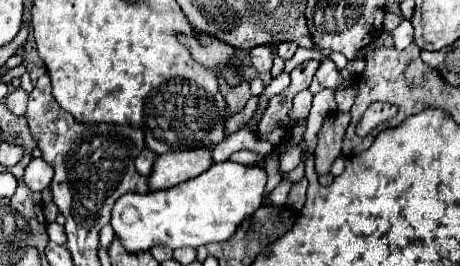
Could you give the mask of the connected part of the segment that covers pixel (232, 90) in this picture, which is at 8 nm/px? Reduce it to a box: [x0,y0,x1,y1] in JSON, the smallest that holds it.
[218,77,250,117]

